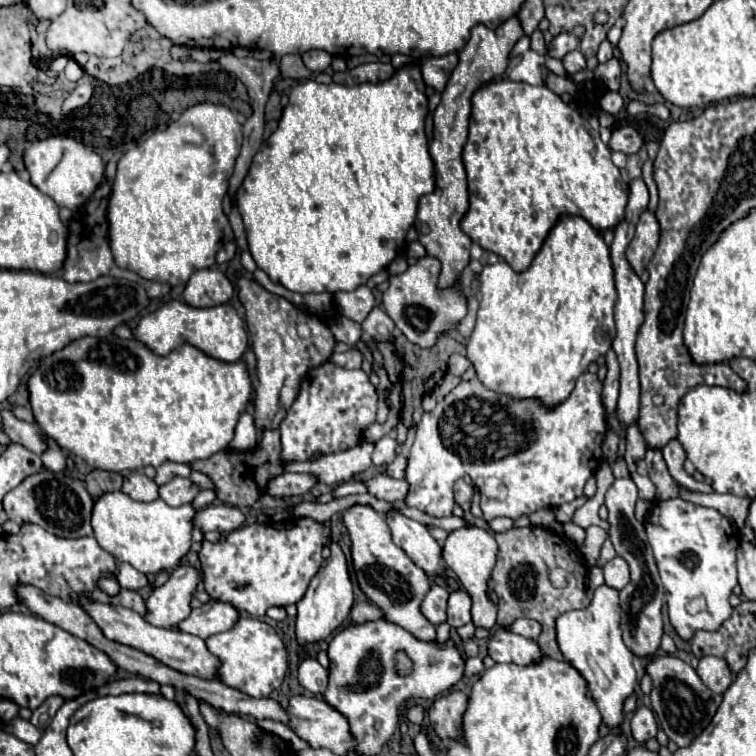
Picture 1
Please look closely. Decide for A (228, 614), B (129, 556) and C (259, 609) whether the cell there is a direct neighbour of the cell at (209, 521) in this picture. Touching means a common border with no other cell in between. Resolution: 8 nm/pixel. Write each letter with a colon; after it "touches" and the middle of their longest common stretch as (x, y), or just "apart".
A: apart
B: touches (193, 519)
C: touches (233, 530)

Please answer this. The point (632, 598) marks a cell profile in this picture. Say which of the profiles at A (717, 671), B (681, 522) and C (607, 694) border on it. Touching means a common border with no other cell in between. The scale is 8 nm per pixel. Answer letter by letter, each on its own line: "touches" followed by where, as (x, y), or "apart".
A: apart
B: touches (655, 563)
C: touches (620, 629)

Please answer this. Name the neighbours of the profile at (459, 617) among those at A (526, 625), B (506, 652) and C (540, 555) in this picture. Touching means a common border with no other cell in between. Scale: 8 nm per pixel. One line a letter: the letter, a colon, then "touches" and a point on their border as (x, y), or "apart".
A: apart
B: apart
C: apart

